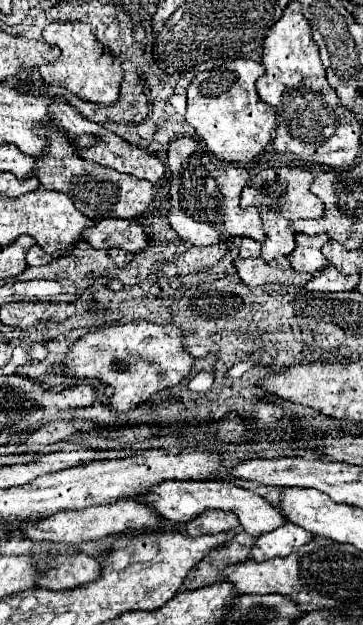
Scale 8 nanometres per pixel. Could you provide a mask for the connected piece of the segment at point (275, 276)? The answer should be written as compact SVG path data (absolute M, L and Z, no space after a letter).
M238 257L236 271L238 271L240 279L250 287L264 284L306 287L306 283L312 281L312 273L294 271L288 257L270 261L270 263L266 263L262 257L258 257L258 259L240 259Z

